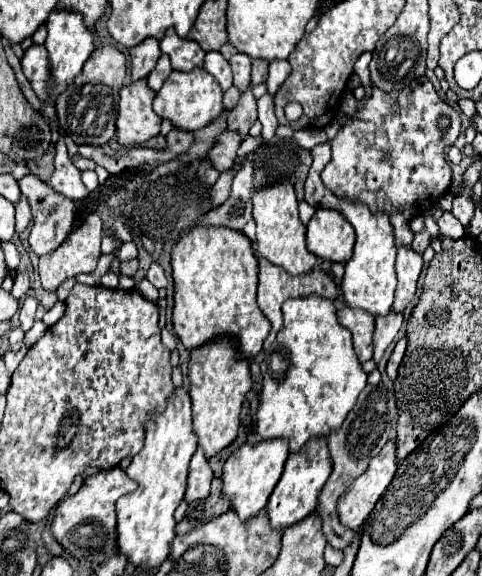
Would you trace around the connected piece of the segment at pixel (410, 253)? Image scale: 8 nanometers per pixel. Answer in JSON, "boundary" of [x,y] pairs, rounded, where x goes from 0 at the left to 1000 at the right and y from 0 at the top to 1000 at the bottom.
{"boundary":[[[826,427],[826,448],[822,448],[826,500],[817,510],[817,531],[813,531],[817,542],[838,542],[838,535],[855,524],[871,469],[876,469],[876,441],[863,441],[855,431]]]}

